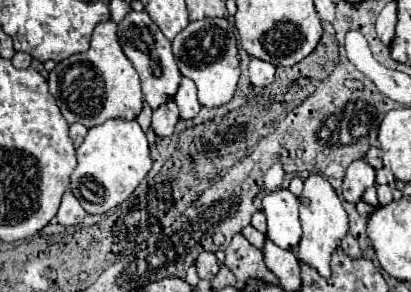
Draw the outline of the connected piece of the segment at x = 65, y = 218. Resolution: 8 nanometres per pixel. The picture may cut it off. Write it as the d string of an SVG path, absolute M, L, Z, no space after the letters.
M68 190L68 192L64 194L64 198L62 198L62 206L60 206L58 214L56 214L58 224L62 224L62 226L78 226L78 224L82 224L84 216L86 216L84 208L82 208L80 202L74 198L74 194Z

